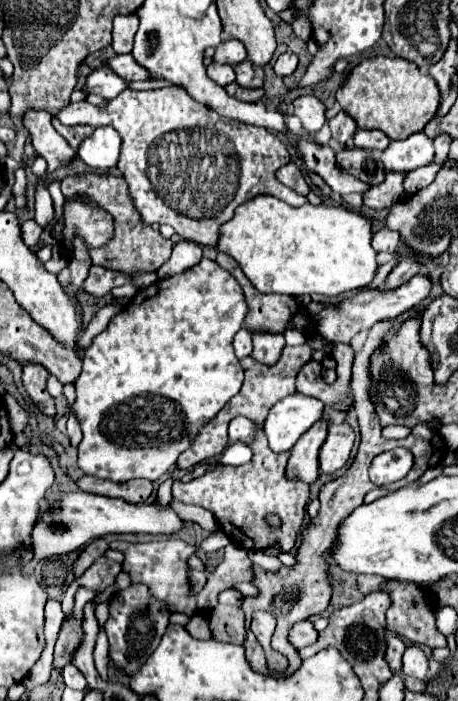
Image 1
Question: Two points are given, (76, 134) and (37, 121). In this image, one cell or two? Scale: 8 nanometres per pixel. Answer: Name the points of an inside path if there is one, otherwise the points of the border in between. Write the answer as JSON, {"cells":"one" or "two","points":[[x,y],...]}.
{"cells":"two","points":[[53,117],[52,124],[54,128],[56,128],[56,130],[64,137],[64,140],[67,140],[68,144],[75,151],[77,151]]}

